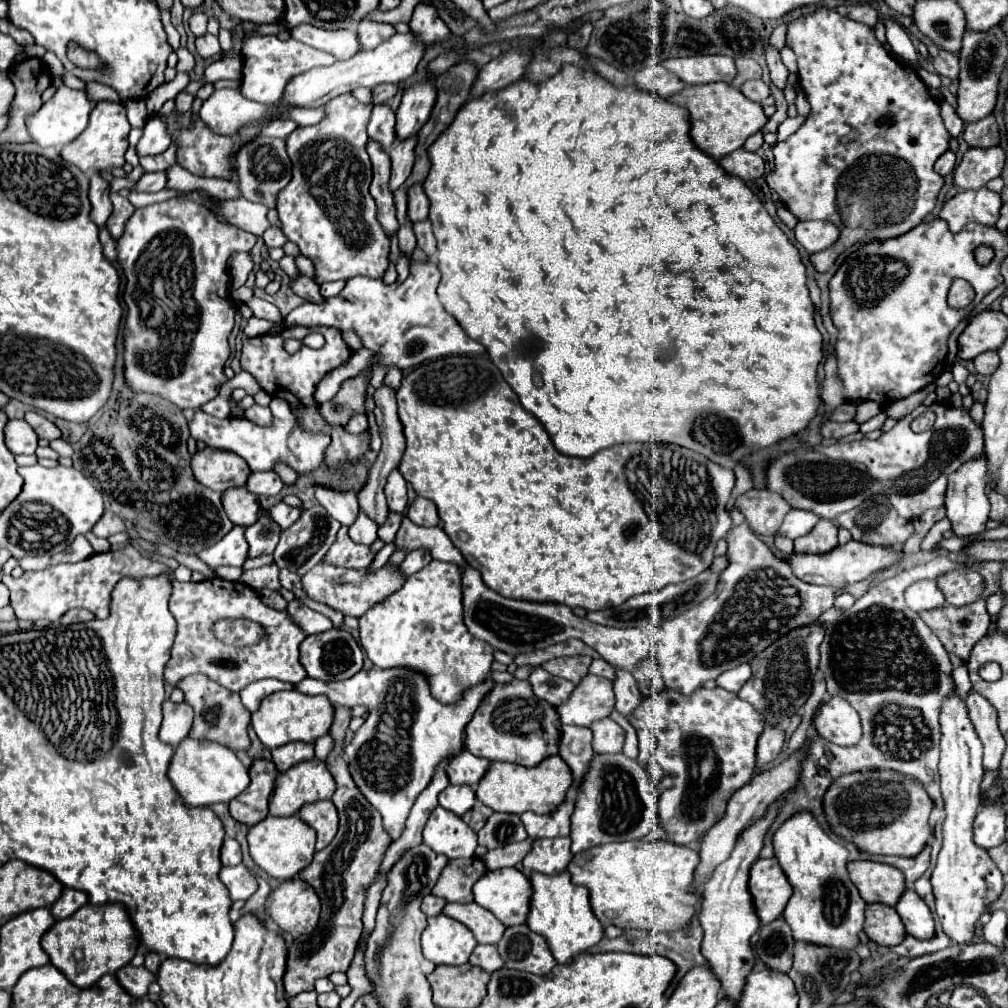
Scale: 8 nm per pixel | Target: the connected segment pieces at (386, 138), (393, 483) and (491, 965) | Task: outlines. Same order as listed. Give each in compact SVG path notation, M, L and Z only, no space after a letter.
M376 104L372 108L372 118L368 124L368 136L380 138L380 142L384 142L384 150L388 150L396 140L394 124L396 124L396 118L394 118L392 108L388 104Z
M392 470L392 474L388 476L386 498L388 498L390 512L396 512L396 514L404 516L404 508L406 508L406 482L404 482L404 478L402 478L402 474L398 470Z
M478 944L476 950L472 952L470 964L482 968L488 974L492 974L492 972L496 972L496 970L500 970L504 966L504 962L502 962L502 958L498 954L498 948L496 946L482 946L482 944Z

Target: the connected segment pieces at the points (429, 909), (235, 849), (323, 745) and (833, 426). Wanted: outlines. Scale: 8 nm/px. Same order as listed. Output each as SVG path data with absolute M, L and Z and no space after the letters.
M428 894L424 900L422 900L422 912L426 916L436 916L436 914L442 914L444 910L444 898L436 898L432 894Z
M224 838L222 850L220 850L220 860L224 866L236 866L242 862L242 852L240 844L234 838Z
M326 734L326 736L322 736L322 738L318 738L316 740L316 744L314 744L314 748L316 748L316 758L318 760L322 760L322 762L326 762L326 758L328 758L328 754L332 752L332 742L334 738L330 738L330 734Z
M850 420L850 422L824 422L820 426L820 432L824 438L842 438L842 436L858 432L858 428L860 428L860 424L856 424L854 420Z

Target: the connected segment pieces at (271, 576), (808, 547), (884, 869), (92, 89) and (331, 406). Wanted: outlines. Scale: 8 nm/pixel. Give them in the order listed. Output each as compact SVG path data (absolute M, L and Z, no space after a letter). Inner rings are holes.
M272 564L272 566L262 566L262 568L256 568L256 570L246 570L240 578L240 582L244 582L246 586L252 586L254 590L274 590L278 592L280 590L280 580L278 580L278 566Z
M830 520L818 522L806 536L800 536L794 540L796 552L808 552L808 554L824 554L832 550L838 544L838 528Z
M850 862L848 872L860 896L868 902L882 902L888 900L886 906L896 906L900 896L906 890L904 874L888 864L880 862Z
M84 82L86 84L86 90L88 90L88 96L94 100L94 102L100 102L100 100L120 100L118 94L106 86L106 84L98 84L98 82Z
M366 368L366 370L360 372L358 376L346 380L344 386L340 388L340 392L336 394L336 398L330 400L330 402L324 402L324 404L320 406L320 412L324 414L324 418L328 418L328 422L346 426L348 418L350 418L354 412L364 412L366 376L370 376L370 374L372 374L372 370Z

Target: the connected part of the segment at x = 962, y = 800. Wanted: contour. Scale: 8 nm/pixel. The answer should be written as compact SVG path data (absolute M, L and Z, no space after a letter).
M956 686L946 694L940 708L940 778L944 796L944 846L938 854L936 868L932 872L932 886L936 896L936 914L950 940L956 944L970 944L976 934L976 924L982 914L990 910L990 904L1002 894L1004 880L998 866L992 862L986 850L980 850L972 842L972 822L980 806L980 782L984 776L982 766L982 742L972 726L964 700L958 696Z

